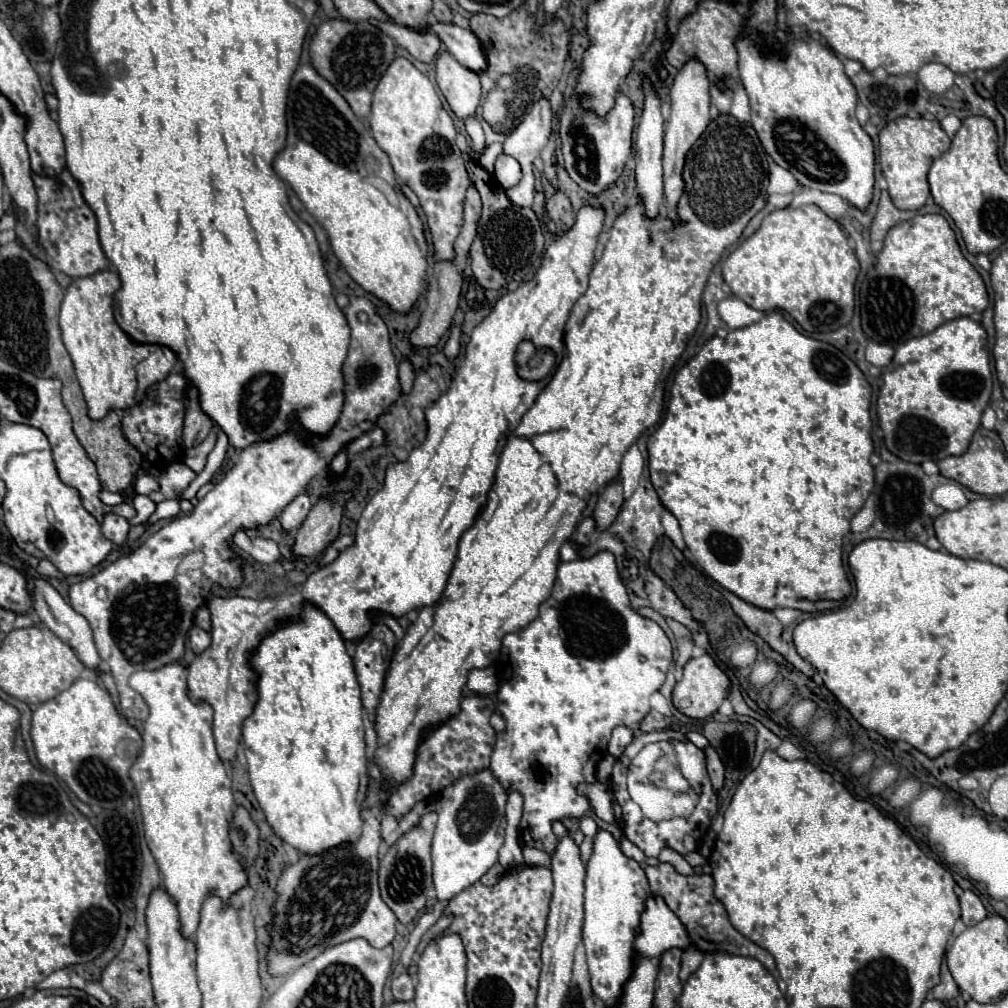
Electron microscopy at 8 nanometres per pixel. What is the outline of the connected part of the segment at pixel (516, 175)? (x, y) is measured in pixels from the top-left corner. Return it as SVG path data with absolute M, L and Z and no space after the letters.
M502 153L502 155L496 159L494 177L496 177L496 181L498 181L504 189L510 189L510 187L518 185L518 183L520 183L520 177L522 177L520 163L518 163L514 157L508 157L508 155Z

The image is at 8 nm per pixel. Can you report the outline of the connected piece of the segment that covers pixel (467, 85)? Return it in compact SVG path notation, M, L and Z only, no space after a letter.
M442 53L436 63L436 81L460 121L474 117L480 103L480 79L474 71L460 65L450 53Z

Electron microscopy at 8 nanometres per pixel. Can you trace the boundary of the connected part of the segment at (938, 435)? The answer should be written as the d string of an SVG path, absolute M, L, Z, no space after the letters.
M958 317L946 321L936 331L914 337L896 347L896 355L888 367L884 367L884 385L878 393L878 419L884 431L886 447L904 461L924 463L928 459L942 461L948 455L962 455L974 431L980 427L982 411L986 409L992 393L990 355L986 349L988 335L984 327L970 317Z

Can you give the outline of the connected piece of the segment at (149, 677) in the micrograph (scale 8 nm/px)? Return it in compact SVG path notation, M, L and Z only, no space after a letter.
M182 661L164 665L154 671L138 671L130 677L130 687L138 691L150 707L150 715L144 721L142 731L142 753L130 769L130 779L136 785L140 809L144 817L144 833L148 847L162 873L162 887L174 899L180 911L182 933L194 935L200 921L200 909L204 899L212 893L228 901L232 893L248 883L246 871L240 865L240 857L230 851L228 825L234 809L232 783L224 761L216 753L212 735L212 707L206 701L194 703L188 697L188 667Z

